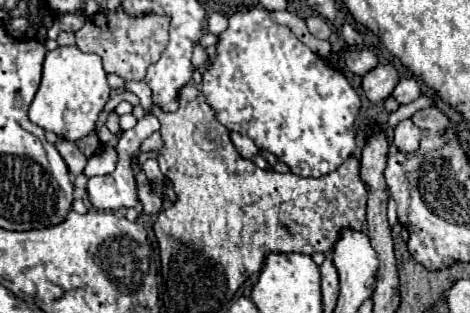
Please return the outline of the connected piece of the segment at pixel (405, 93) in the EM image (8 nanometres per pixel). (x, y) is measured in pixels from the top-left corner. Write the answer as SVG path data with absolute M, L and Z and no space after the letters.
M408 77L408 79L400 79L400 83L396 85L396 89L392 91L392 97L398 101L398 105L406 105L414 99L420 97L420 87L418 87L418 81L414 77Z

